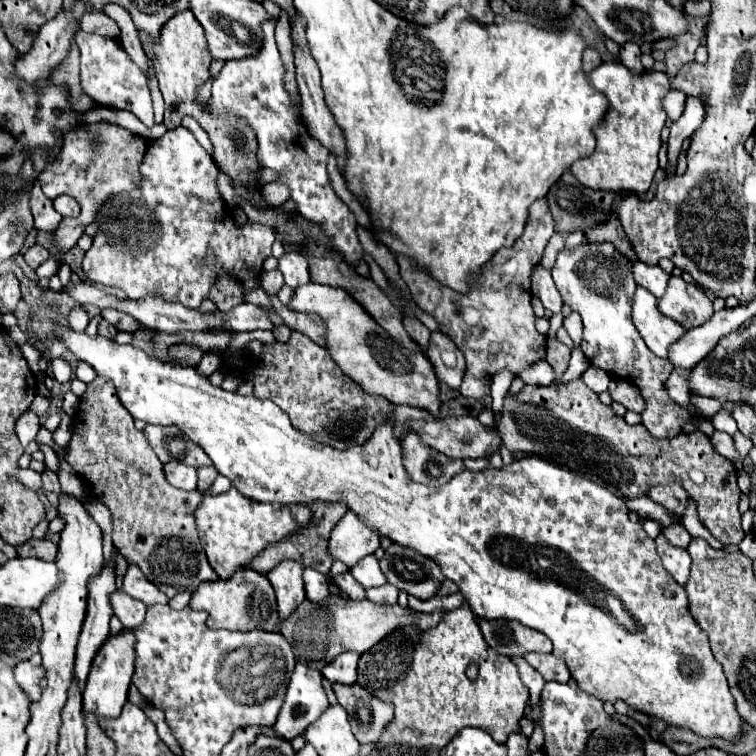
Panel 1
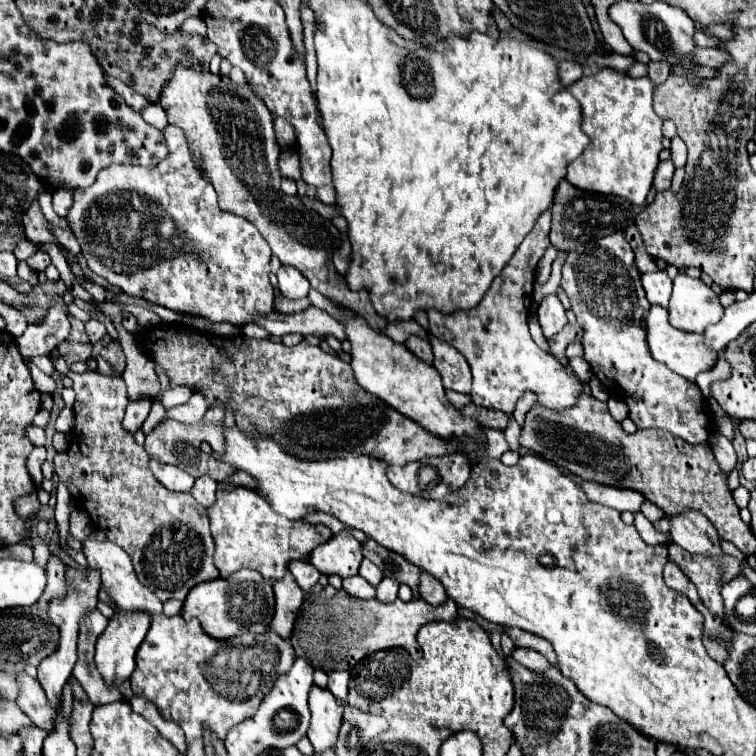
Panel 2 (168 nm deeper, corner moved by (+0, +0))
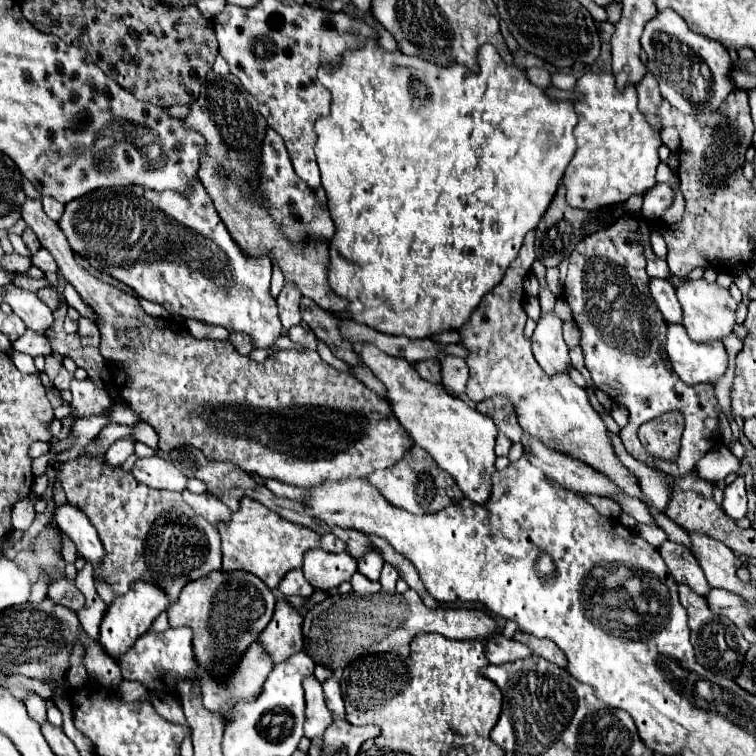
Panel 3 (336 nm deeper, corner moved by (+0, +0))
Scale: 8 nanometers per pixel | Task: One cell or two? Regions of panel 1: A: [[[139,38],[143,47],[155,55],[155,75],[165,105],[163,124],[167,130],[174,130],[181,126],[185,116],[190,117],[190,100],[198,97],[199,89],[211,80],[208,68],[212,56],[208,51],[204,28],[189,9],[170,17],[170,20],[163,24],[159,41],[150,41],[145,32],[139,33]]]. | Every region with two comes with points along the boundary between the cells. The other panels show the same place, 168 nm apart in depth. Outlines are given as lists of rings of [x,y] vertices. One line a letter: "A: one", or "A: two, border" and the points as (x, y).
A: one

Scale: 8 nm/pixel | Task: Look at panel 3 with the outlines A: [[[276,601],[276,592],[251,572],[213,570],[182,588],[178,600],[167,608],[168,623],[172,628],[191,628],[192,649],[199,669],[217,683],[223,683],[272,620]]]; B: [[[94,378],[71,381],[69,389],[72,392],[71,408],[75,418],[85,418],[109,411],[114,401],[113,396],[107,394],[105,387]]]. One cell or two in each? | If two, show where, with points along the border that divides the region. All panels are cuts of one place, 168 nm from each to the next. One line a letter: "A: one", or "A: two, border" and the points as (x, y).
A: one
B: one

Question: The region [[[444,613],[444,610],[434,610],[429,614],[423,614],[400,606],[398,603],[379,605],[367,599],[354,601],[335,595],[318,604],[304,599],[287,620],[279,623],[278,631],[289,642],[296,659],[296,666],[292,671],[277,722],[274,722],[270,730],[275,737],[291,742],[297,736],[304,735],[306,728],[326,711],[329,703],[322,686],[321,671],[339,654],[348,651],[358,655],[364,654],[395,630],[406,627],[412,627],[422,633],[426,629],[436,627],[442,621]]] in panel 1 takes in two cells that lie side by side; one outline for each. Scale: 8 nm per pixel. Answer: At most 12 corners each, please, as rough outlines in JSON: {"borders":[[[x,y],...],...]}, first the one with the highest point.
{"borders":[[[331,595],[304,599],[278,631],[296,663],[322,671],[395,630],[422,633],[423,614]],[[296,663],[275,737],[291,742],[326,711],[321,671]]]}

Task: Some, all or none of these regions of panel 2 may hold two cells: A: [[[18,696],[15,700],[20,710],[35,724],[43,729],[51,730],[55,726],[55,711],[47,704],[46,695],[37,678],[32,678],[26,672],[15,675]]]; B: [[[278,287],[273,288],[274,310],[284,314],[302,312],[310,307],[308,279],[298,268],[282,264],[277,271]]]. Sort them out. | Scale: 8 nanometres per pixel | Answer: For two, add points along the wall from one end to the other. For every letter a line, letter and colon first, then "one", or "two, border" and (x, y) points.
A: one
B: two, border (277, 287), (285, 297), (306, 297)

